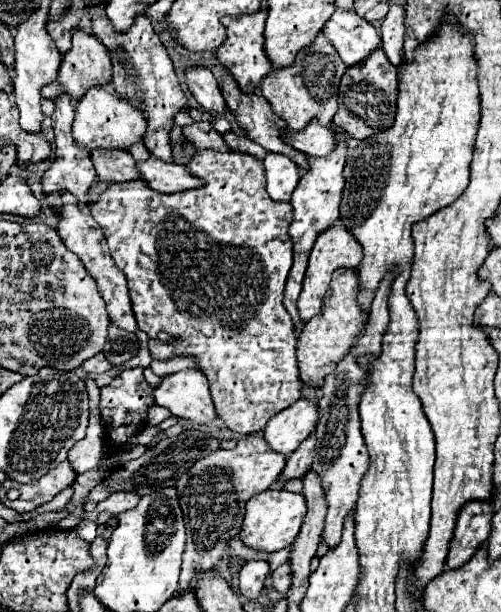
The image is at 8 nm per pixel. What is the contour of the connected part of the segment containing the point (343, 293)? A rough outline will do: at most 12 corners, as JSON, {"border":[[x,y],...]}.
{"border":[[336,270],[296,358],[304,384],[324,378],[366,326],[356,270]]}

